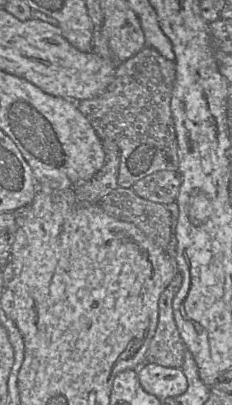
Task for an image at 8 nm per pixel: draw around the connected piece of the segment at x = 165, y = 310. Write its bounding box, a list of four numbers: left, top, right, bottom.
[145,272,185,368]

